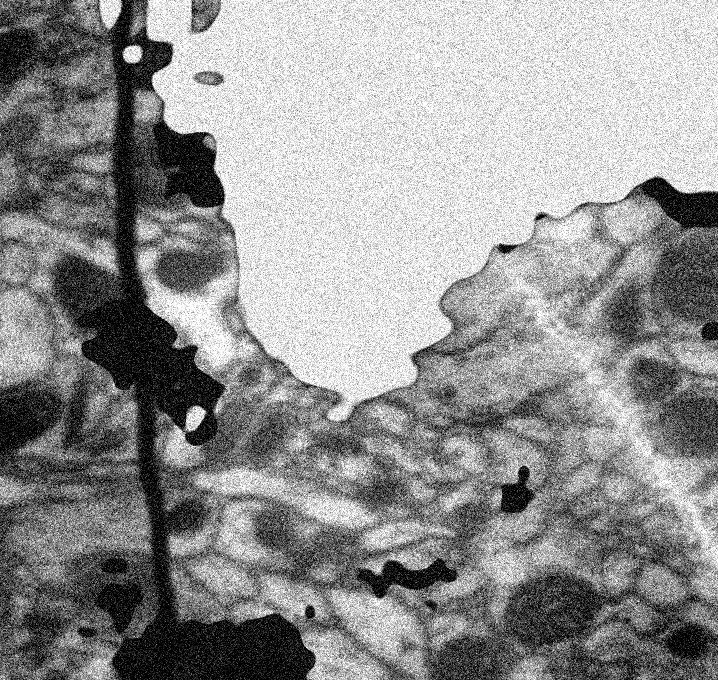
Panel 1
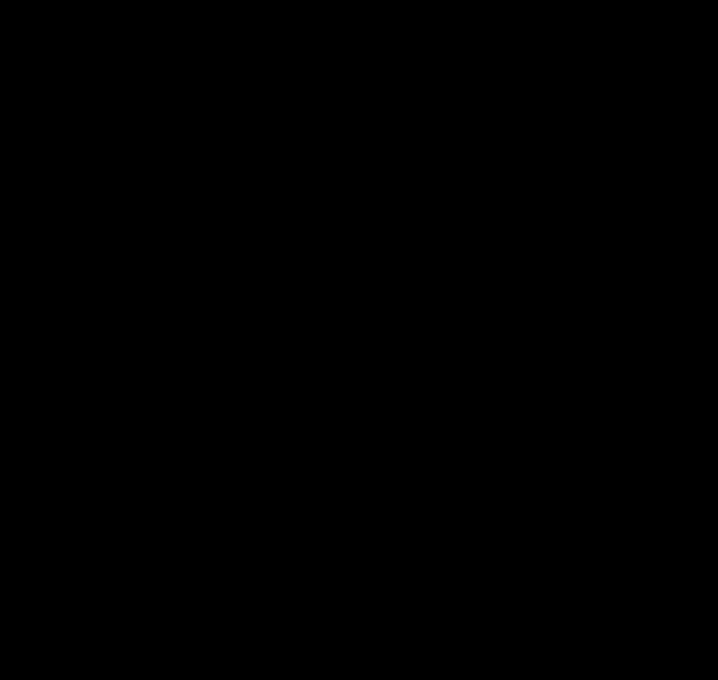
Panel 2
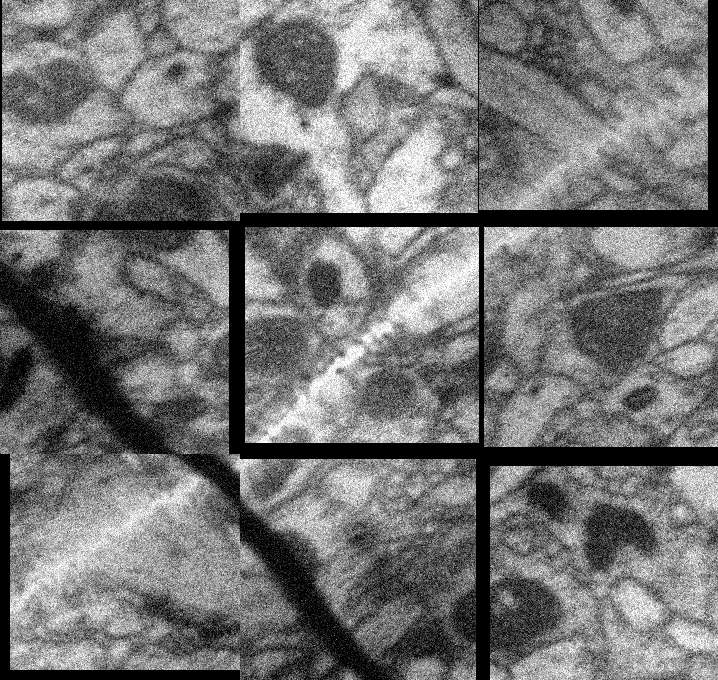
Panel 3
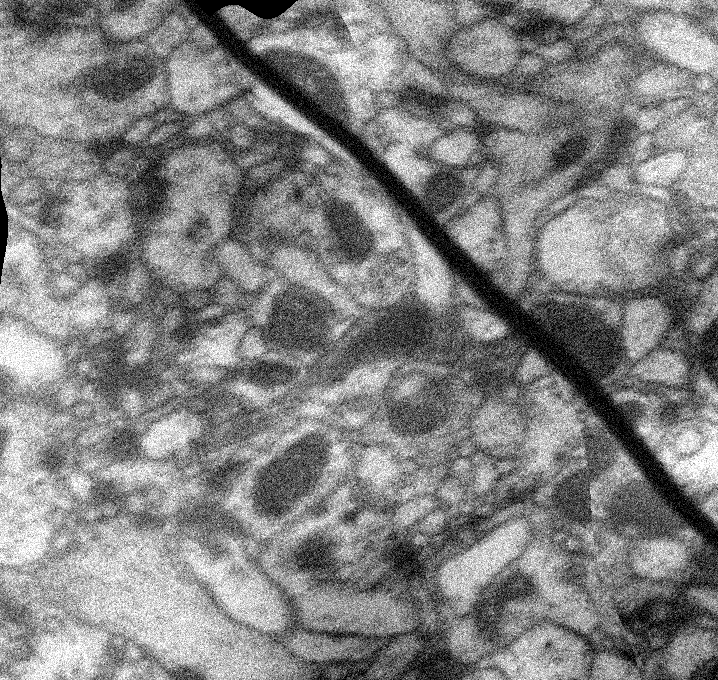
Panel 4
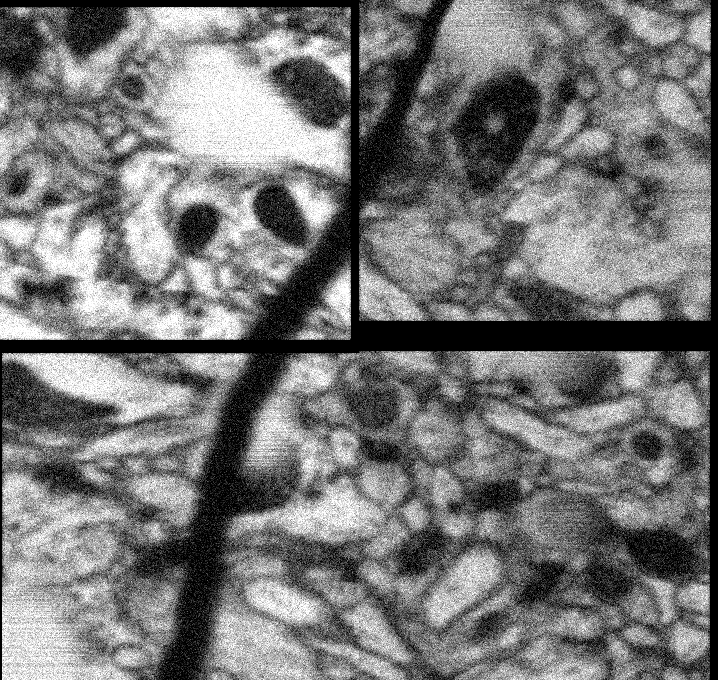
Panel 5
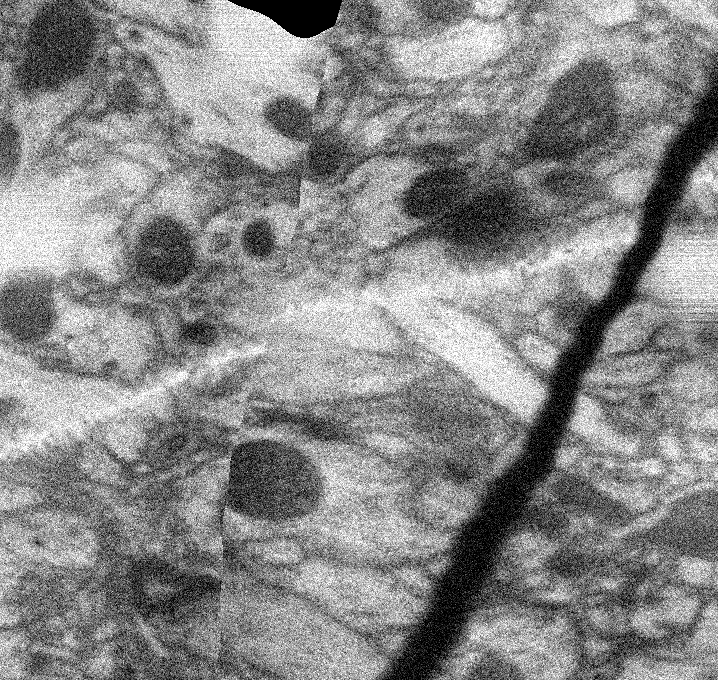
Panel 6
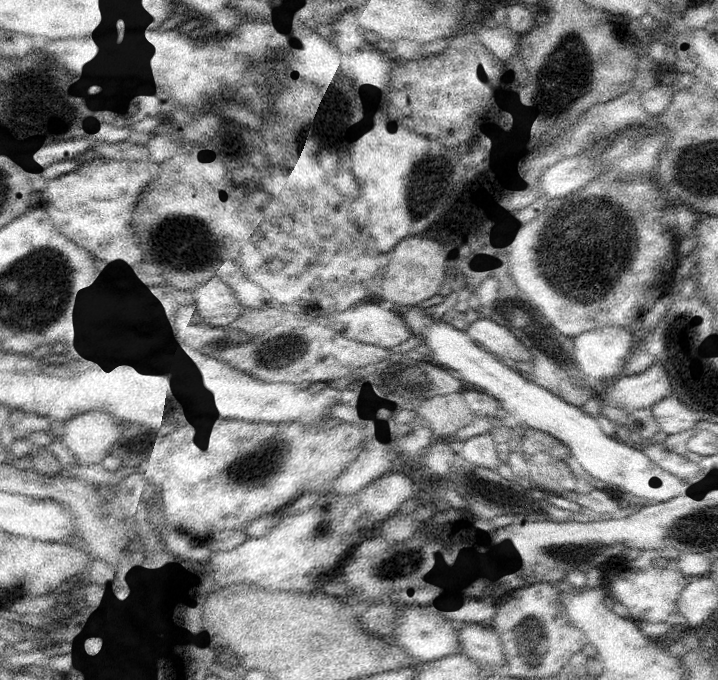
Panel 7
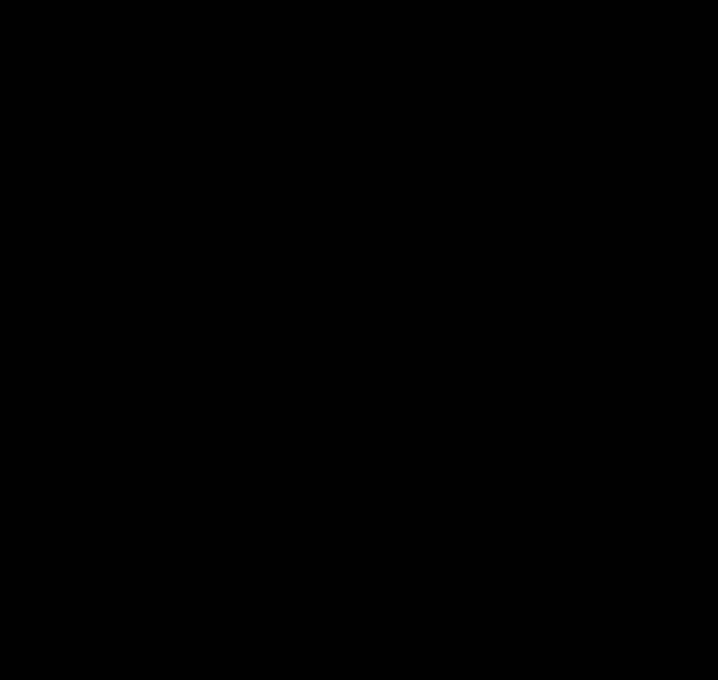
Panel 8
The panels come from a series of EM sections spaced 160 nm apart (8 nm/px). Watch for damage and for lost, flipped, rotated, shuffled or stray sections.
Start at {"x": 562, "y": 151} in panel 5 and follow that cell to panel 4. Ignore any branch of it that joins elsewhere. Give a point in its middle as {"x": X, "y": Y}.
{"x": 665, "y": 168}

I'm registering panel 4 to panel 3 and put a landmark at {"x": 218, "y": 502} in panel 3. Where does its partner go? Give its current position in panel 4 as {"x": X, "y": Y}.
{"x": 191, "y": 552}

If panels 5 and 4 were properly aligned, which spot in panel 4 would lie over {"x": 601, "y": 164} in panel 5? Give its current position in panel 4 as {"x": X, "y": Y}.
{"x": 640, "y": 194}

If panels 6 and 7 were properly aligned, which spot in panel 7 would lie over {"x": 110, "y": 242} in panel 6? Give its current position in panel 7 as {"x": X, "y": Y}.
{"x": 132, "y": 234}

